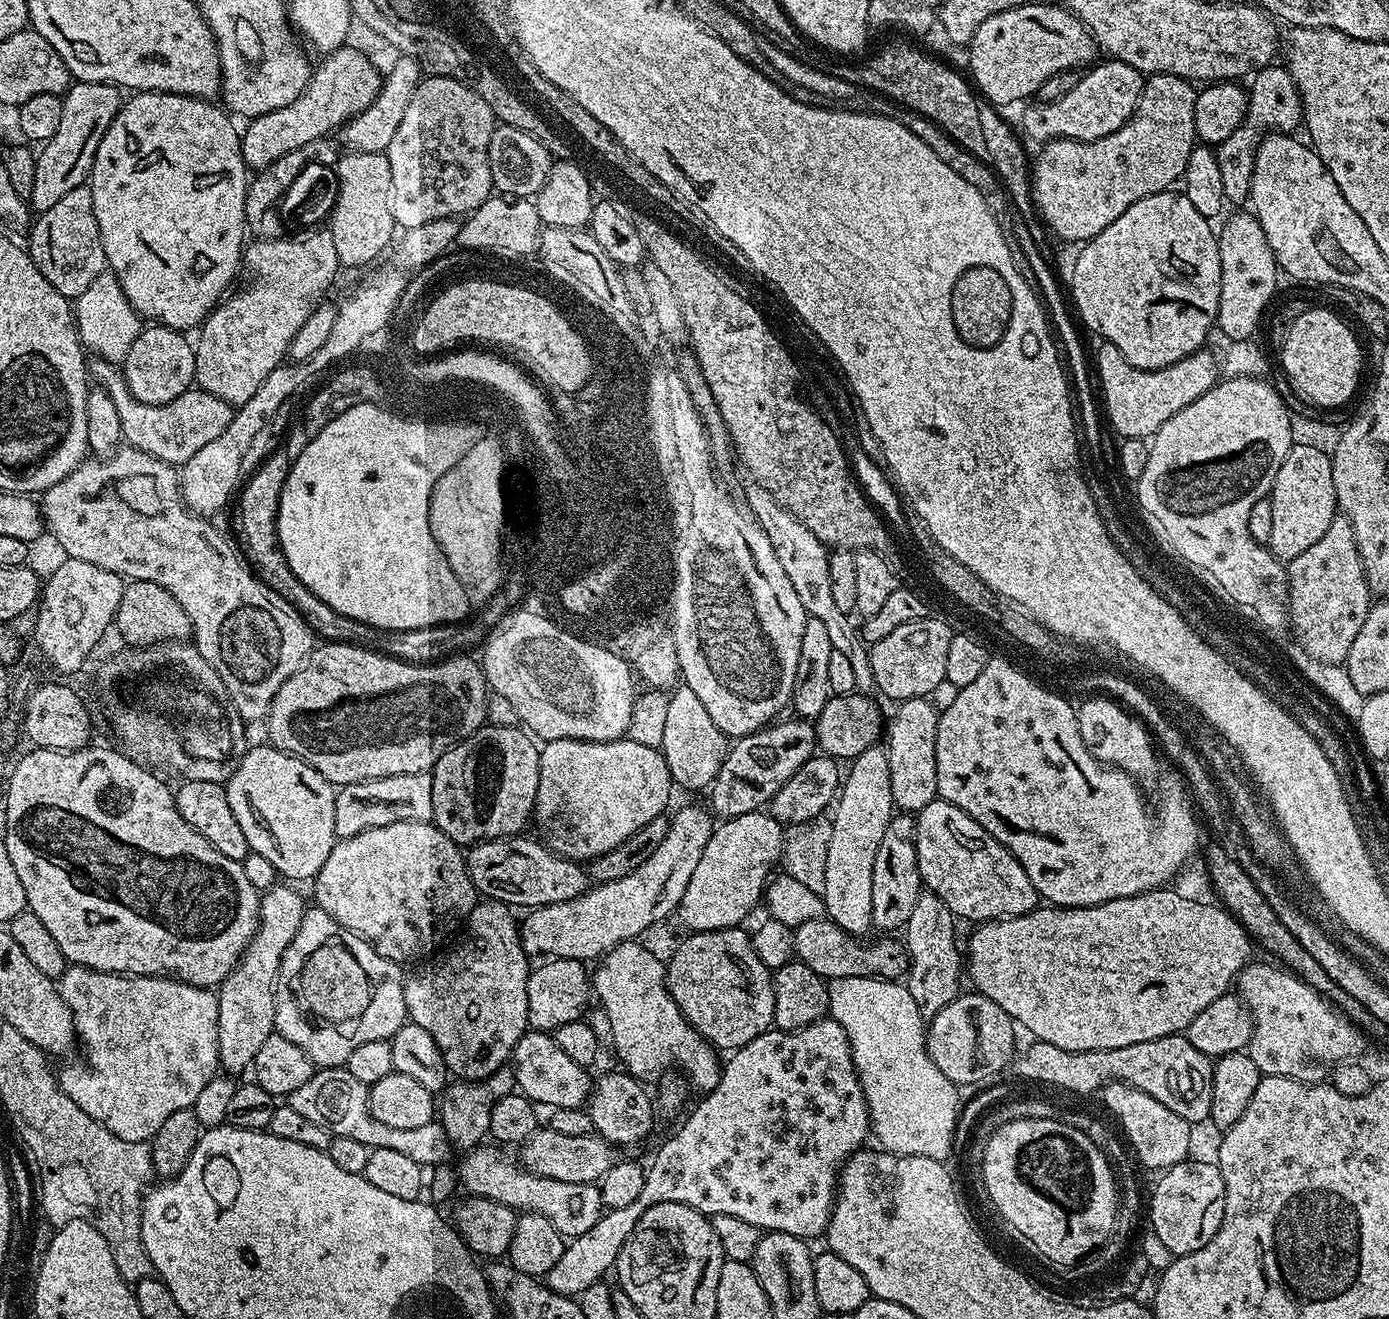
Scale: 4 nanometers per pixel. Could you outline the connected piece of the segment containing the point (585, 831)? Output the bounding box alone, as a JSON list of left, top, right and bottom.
[534,738,674,862]

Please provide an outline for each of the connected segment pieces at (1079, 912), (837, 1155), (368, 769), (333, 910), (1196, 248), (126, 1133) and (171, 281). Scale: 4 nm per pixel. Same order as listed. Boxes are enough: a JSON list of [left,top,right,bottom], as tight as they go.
[[966,886,1253,1052],[542,1018,870,1298],[266,643,490,786],[314,822,478,962],[1072,190,1222,370],[58,964,220,1142],[90,92,250,330]]

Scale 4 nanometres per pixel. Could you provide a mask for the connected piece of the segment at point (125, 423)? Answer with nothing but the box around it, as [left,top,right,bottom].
[90,359,233,466]

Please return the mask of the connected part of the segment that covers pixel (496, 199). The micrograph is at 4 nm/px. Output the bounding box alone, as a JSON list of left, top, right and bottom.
[459,194,542,256]

